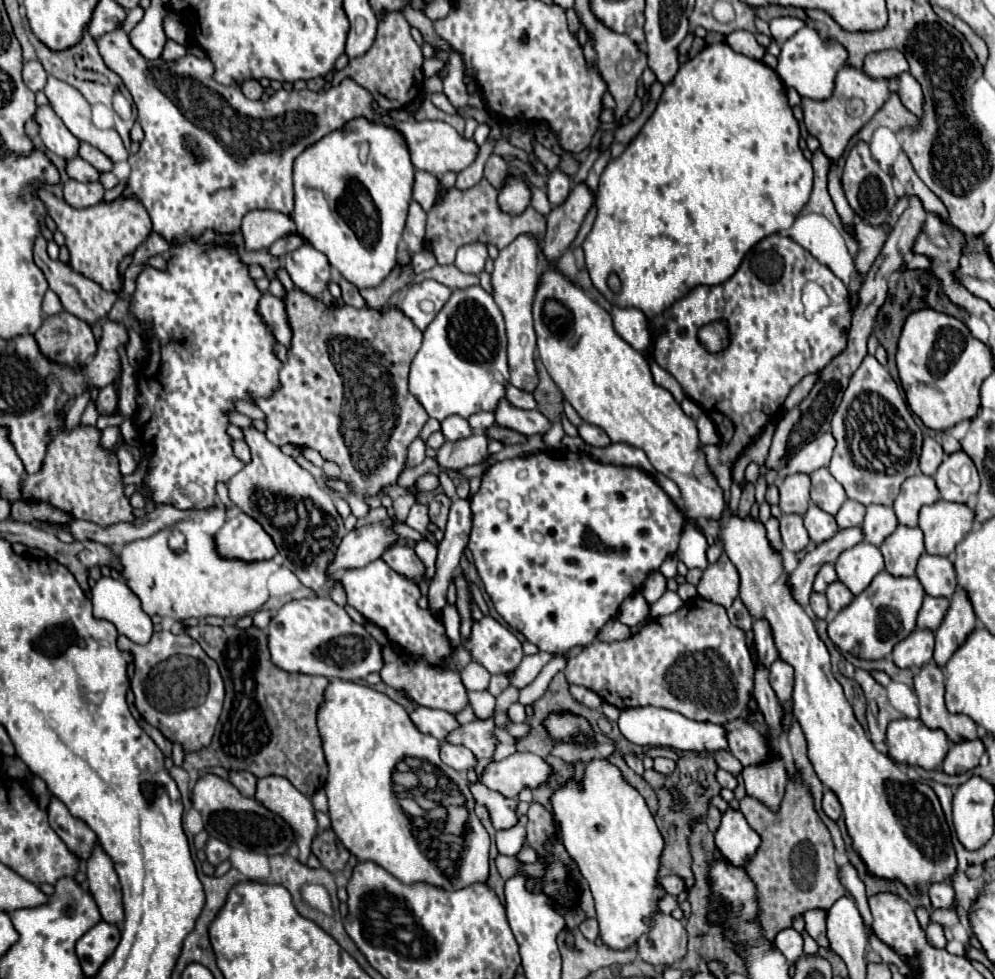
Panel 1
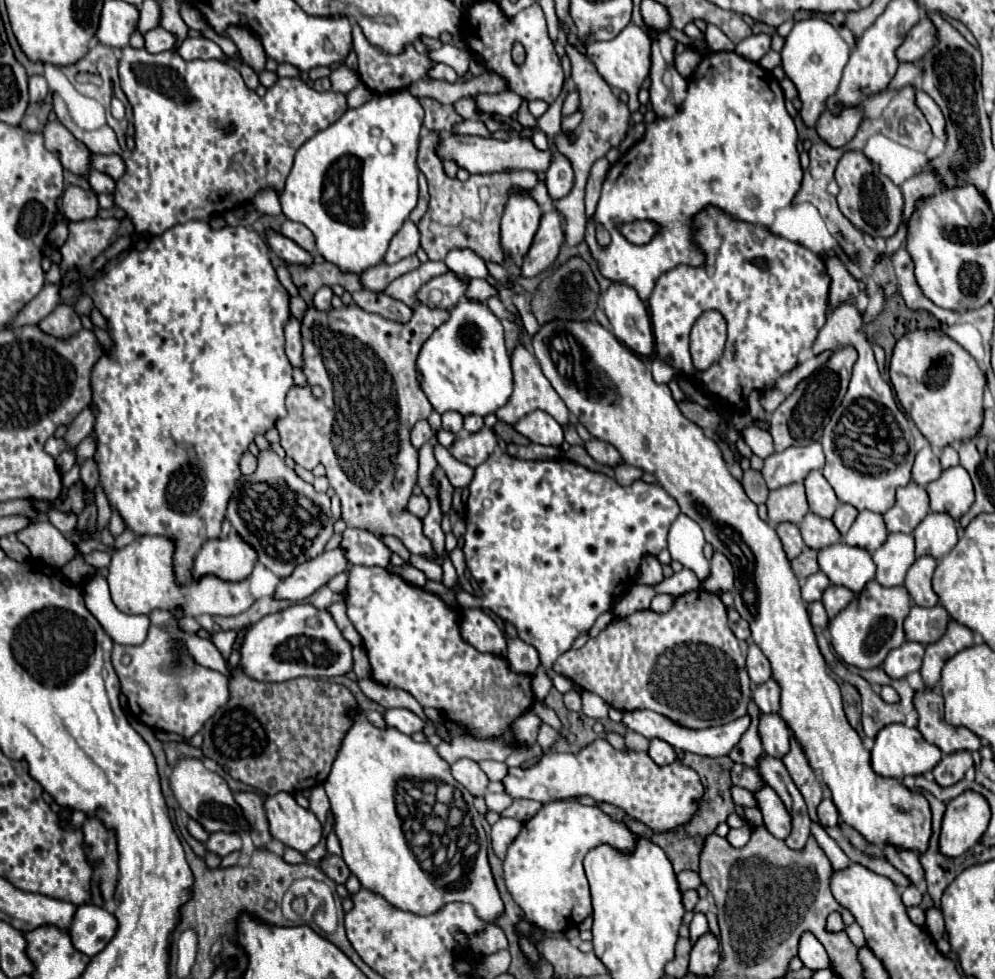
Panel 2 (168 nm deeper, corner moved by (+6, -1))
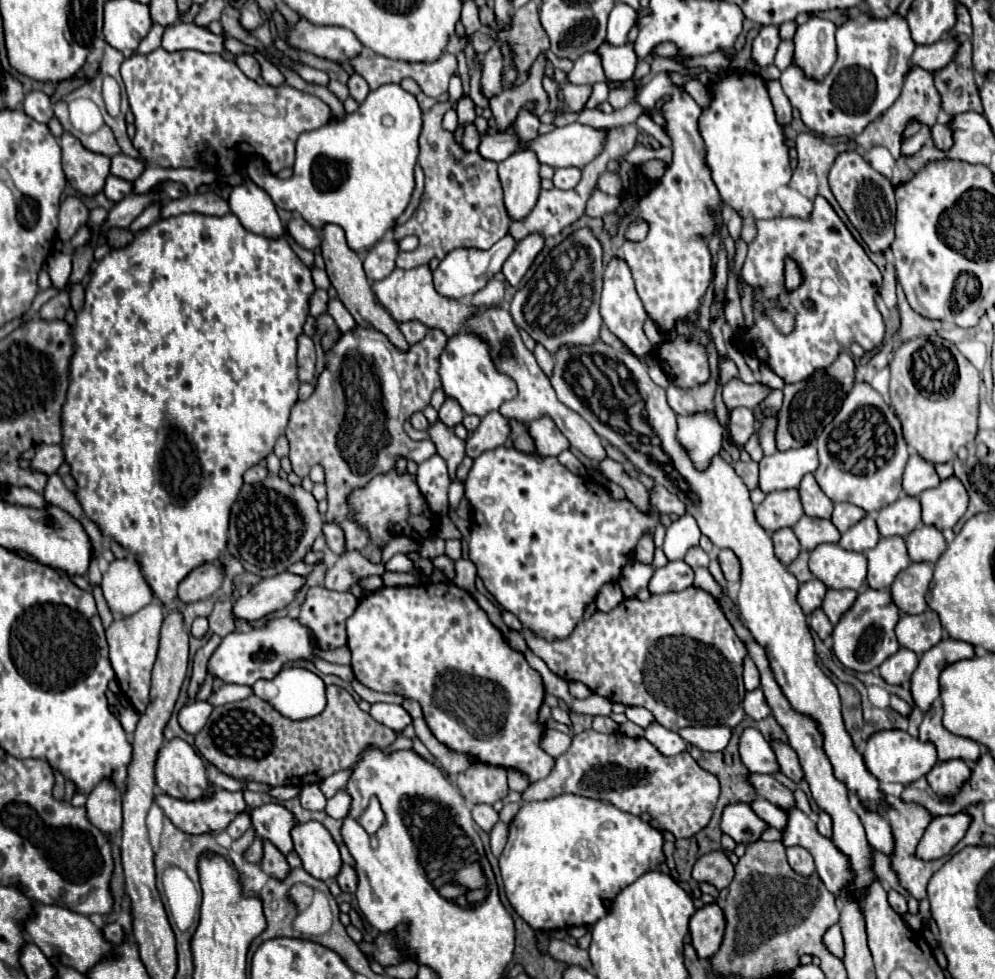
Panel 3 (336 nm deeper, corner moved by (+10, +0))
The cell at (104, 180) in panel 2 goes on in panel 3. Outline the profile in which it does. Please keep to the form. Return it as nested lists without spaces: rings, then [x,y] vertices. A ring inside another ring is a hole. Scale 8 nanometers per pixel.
[[[108,176],[102,192],[106,194],[108,200],[118,202],[118,200],[122,200],[126,194],[130,194],[130,190],[132,190],[132,184],[130,184],[130,182],[126,182],[126,180],[122,180],[122,178],[116,178],[116,176]]]

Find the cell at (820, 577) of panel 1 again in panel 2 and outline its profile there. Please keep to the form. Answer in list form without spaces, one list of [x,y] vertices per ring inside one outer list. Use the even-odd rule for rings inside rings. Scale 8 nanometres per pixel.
[[[822,571],[810,575],[810,577],[806,579],[804,587],[802,587],[802,597],[804,597],[804,601],[808,601],[808,603],[820,601],[820,599],[822,599],[822,593],[824,593],[824,589],[826,589],[828,585],[830,585],[830,579],[828,579]]]

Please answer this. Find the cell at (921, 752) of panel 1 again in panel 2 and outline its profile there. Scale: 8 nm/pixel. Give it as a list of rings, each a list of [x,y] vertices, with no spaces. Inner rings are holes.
[[[900,723],[886,725],[878,731],[870,755],[872,755],[872,759],[870,759],[872,769],[878,775],[896,777],[896,779],[904,779],[906,775],[914,775],[914,777],[924,775],[926,771],[932,771],[936,767],[936,763],[940,761],[940,749],[936,745],[928,743],[918,729],[910,729]]]

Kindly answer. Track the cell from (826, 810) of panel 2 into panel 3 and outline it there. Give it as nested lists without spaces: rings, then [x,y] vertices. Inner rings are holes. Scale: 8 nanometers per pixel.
[[[820,812],[816,820],[818,820],[818,822],[816,822],[816,824],[818,824],[818,832],[820,832],[822,836],[826,836],[826,838],[832,838],[832,818],[830,818],[830,814]]]

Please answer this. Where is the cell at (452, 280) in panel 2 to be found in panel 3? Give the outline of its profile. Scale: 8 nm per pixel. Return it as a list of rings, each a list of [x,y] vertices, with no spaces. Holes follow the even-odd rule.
[[[504,236],[500,242],[496,242],[496,246],[492,246],[492,250],[484,252],[484,250],[468,250],[468,248],[460,248],[460,250],[452,250],[442,262],[440,266],[434,270],[434,288],[438,294],[446,296],[446,298],[466,298],[476,294],[480,288],[486,286],[486,282],[498,272],[502,270],[504,260],[512,254],[516,242],[512,242],[512,238]]]

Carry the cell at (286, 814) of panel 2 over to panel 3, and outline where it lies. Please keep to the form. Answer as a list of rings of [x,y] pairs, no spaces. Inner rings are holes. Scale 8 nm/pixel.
[[[316,820],[310,822],[296,822],[292,826],[292,842],[294,850],[304,862],[304,870],[310,872],[314,878],[326,880],[334,878],[340,870],[340,852],[336,842],[332,840],[330,832]]]

